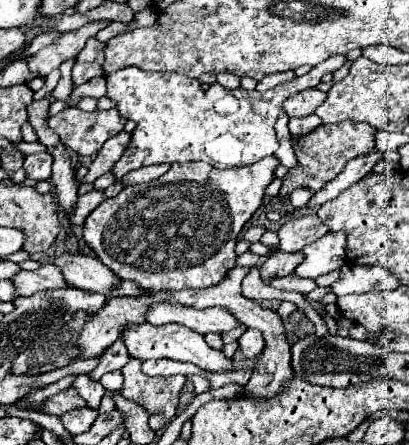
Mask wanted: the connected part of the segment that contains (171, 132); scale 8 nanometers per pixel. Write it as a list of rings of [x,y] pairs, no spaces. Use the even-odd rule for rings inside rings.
[[[340,54],[330,56],[328,60],[316,64],[306,76],[278,84],[266,92],[248,92],[242,88],[226,90],[220,84],[212,84],[208,90],[202,90],[198,80],[172,72],[150,74],[138,68],[114,72],[108,80],[108,98],[118,104],[120,116],[136,122],[128,148],[112,166],[116,182],[122,182],[128,172],[150,164],[202,160],[214,168],[236,168],[272,156],[280,146],[274,122],[280,114],[282,102],[306,88],[318,86],[324,74],[338,70],[344,62],[346,58]]]

